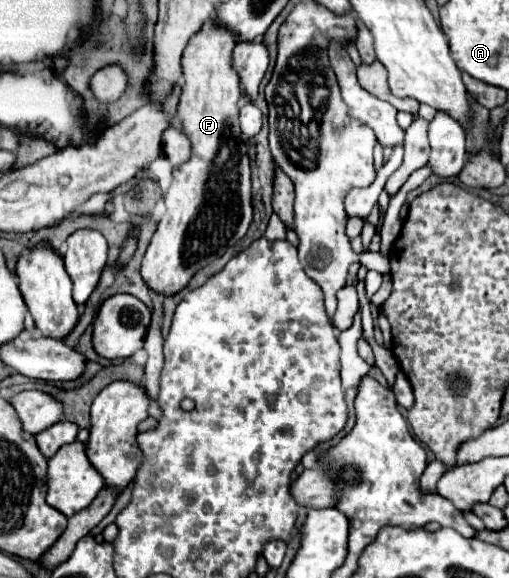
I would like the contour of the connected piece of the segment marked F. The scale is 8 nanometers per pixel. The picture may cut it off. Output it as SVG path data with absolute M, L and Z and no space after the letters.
M209 19L199 33L195 33L185 51L183 51L183 93L177 107L177 119L185 135L193 145L191 159L173 169L173 181L165 193L165 215L157 225L157 231L147 247L147 253L141 263L141 277L145 285L163 295L175 295L189 285L193 275L201 271L205 265L221 257L229 247L233 247L245 233L251 223L251 169L247 157L247 145L241 141L239 127L239 99L241 99L241 83L235 73L231 53L237 45L237 33L225 29L223 25Z

